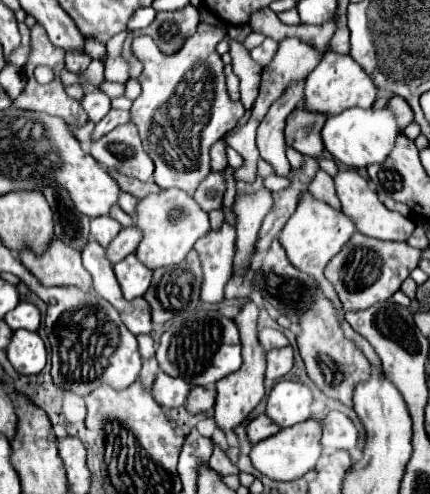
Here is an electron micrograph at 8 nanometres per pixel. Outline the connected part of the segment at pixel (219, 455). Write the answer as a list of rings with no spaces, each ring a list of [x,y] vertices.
[[[220,447],[214,449],[214,453],[210,457],[210,467],[222,475],[236,475],[238,473],[238,467],[234,463],[230,463],[230,459],[226,457],[226,453]]]

